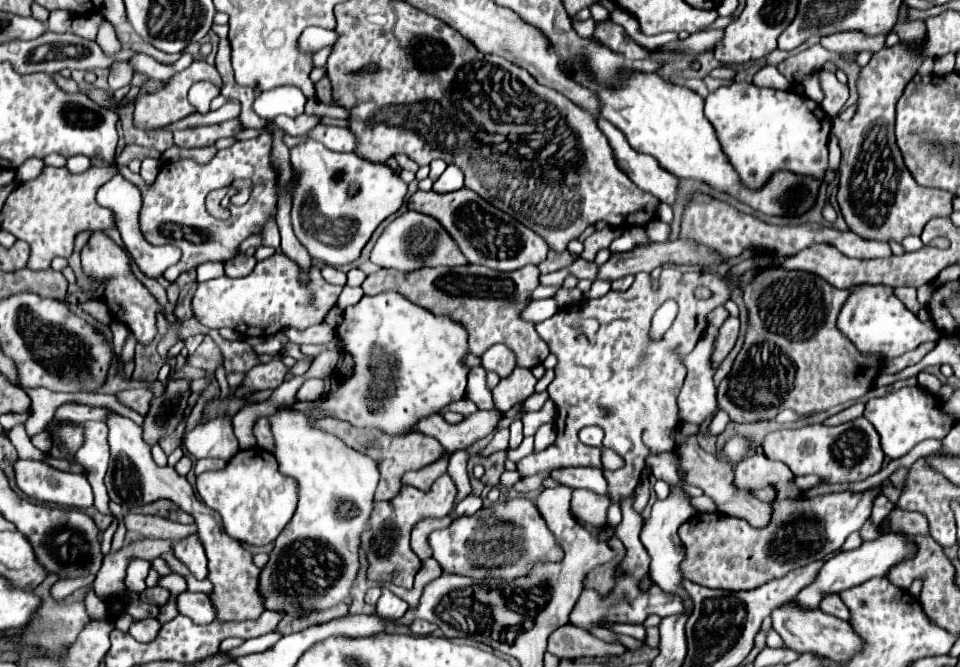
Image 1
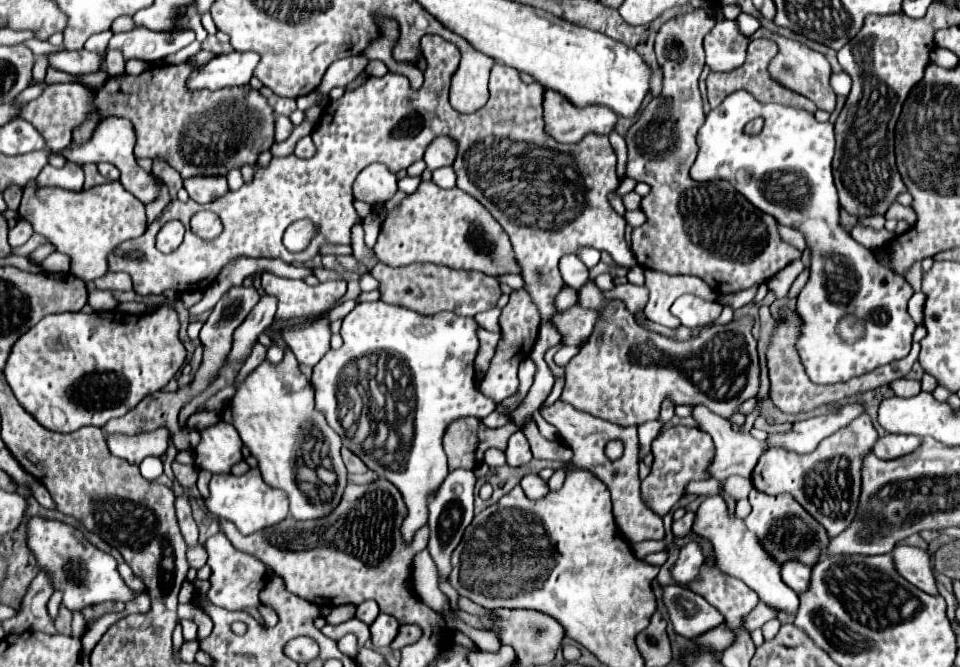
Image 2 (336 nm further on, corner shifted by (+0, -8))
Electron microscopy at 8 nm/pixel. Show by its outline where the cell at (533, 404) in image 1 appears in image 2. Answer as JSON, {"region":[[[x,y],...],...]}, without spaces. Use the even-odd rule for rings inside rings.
{"region":[[[592,279],[578,291],[578,299],[584,307],[604,307],[604,311],[600,311],[600,319],[596,319],[596,331],[592,331],[588,343],[564,367],[566,385],[560,399],[574,405],[576,409],[628,427],[658,419],[664,399],[670,399],[674,405],[706,405],[710,411],[730,419],[746,399],[756,397],[760,389],[760,363],[756,339],[752,337],[752,317],[742,317],[738,321],[730,321],[728,325],[704,327],[698,337],[678,341],[666,335],[662,339],[662,333],[640,327],[634,321],[634,315],[624,307],[624,301],[606,299]]]}

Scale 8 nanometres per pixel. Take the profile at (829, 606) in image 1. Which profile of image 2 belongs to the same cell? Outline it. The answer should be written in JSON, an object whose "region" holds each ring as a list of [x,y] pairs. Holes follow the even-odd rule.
{"region":[[[788,561],[782,565],[782,581],[792,587],[796,593],[808,589],[810,581],[810,567],[800,561]]]}

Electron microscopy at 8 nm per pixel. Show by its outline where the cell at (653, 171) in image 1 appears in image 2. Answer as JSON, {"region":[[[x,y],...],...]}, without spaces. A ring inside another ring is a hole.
{"region":[[[544,89],[544,129],[560,143],[576,143],[586,133],[596,131],[608,135],[616,125],[616,113],[608,111],[608,107],[572,107],[564,95],[552,89]]]}

